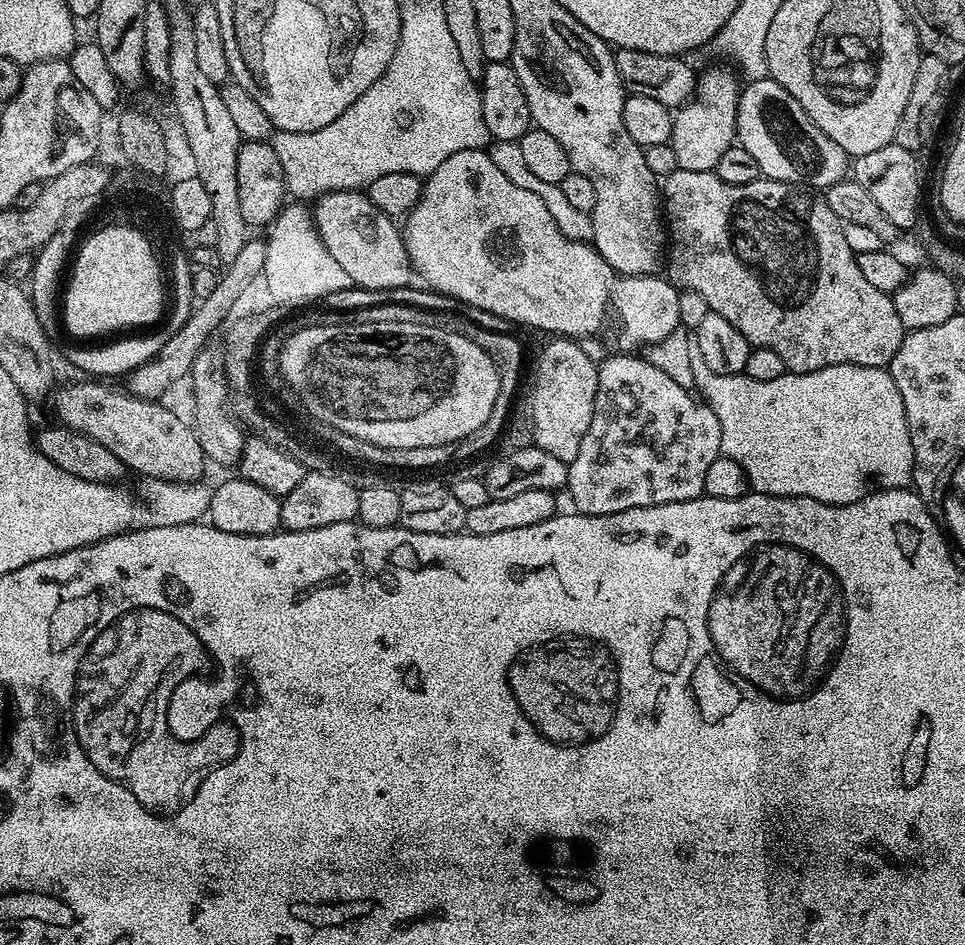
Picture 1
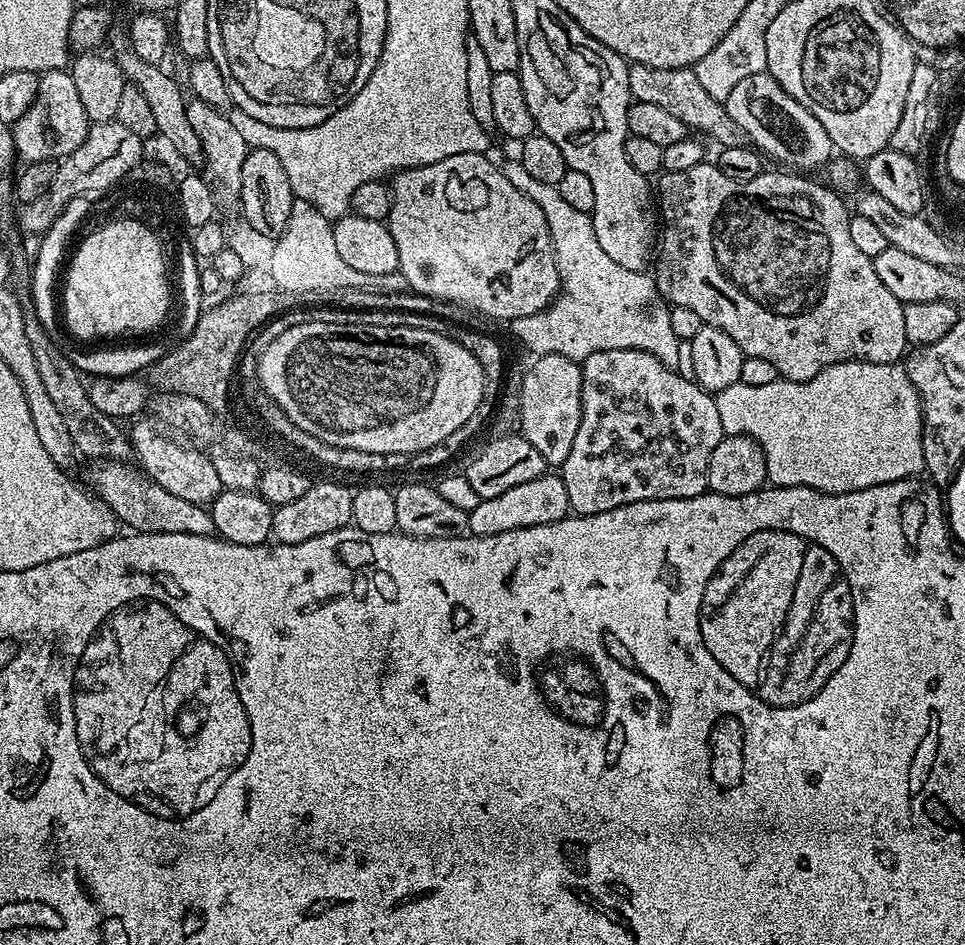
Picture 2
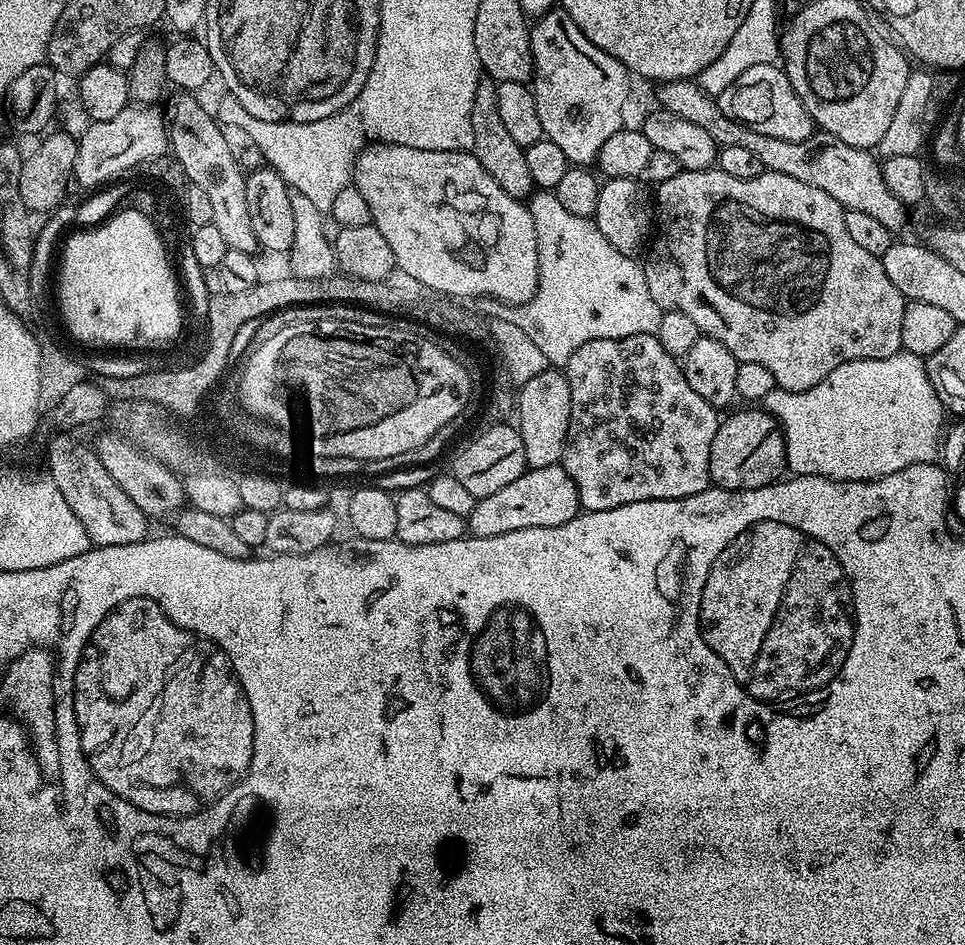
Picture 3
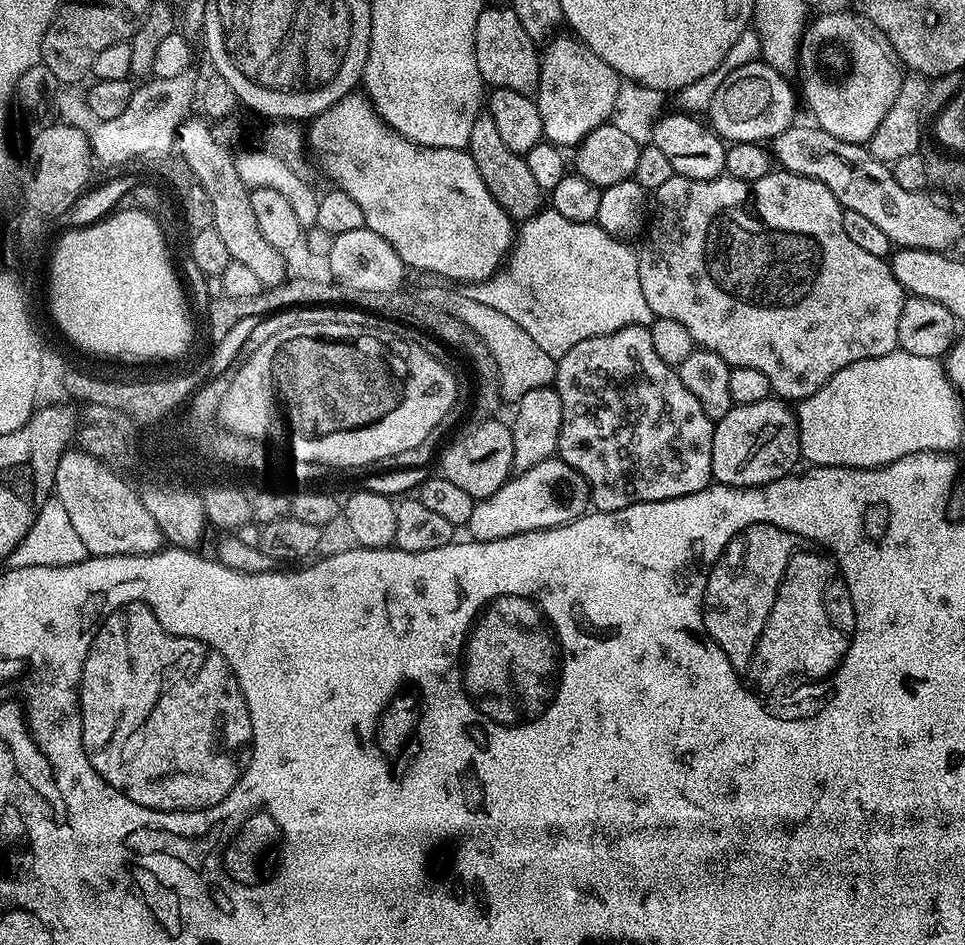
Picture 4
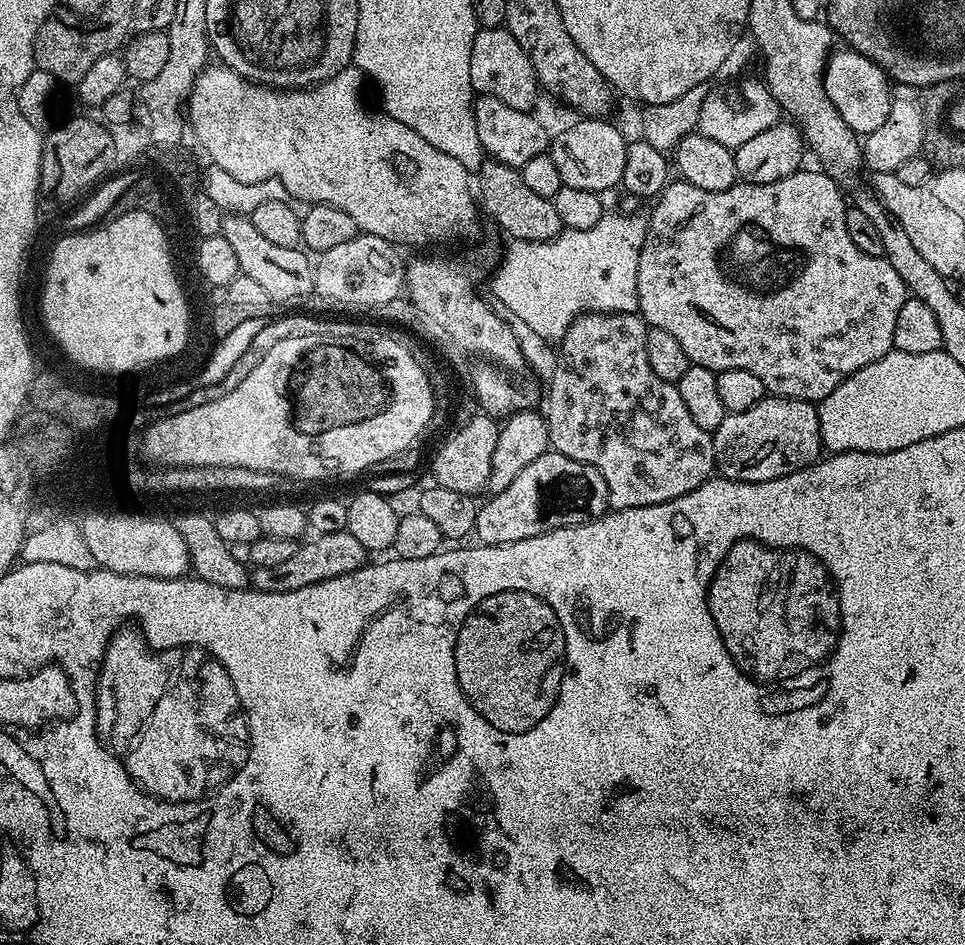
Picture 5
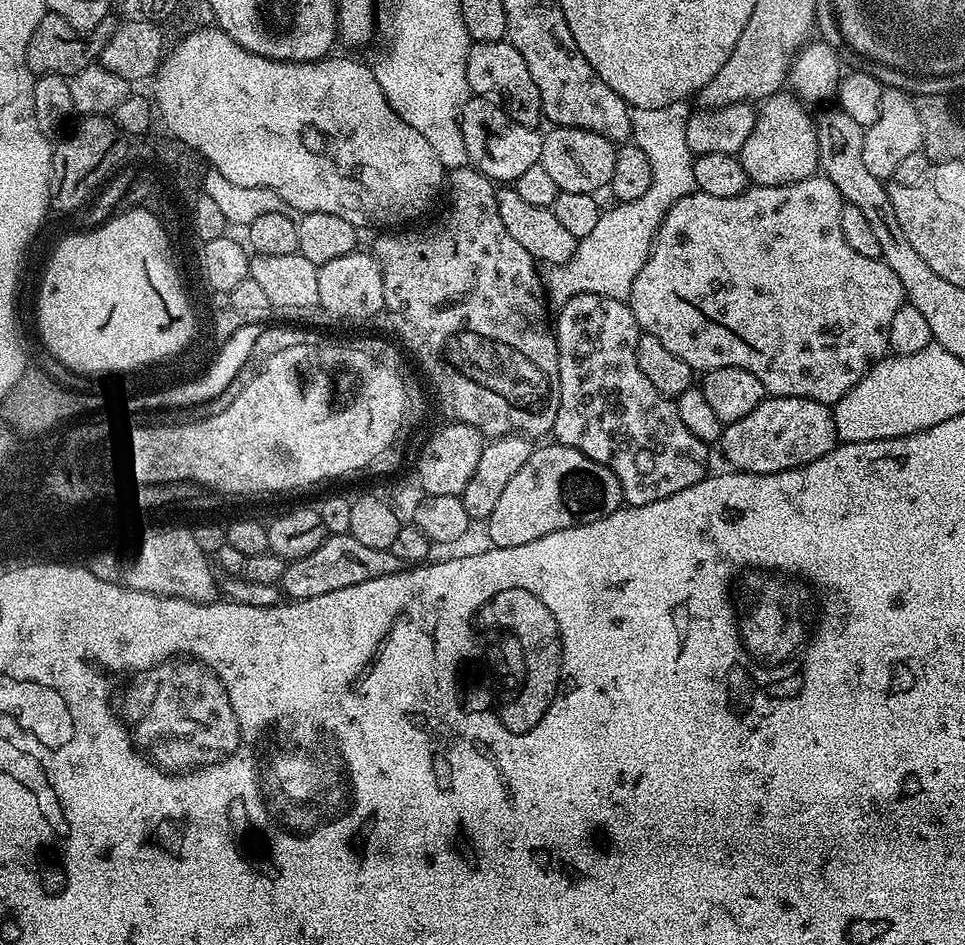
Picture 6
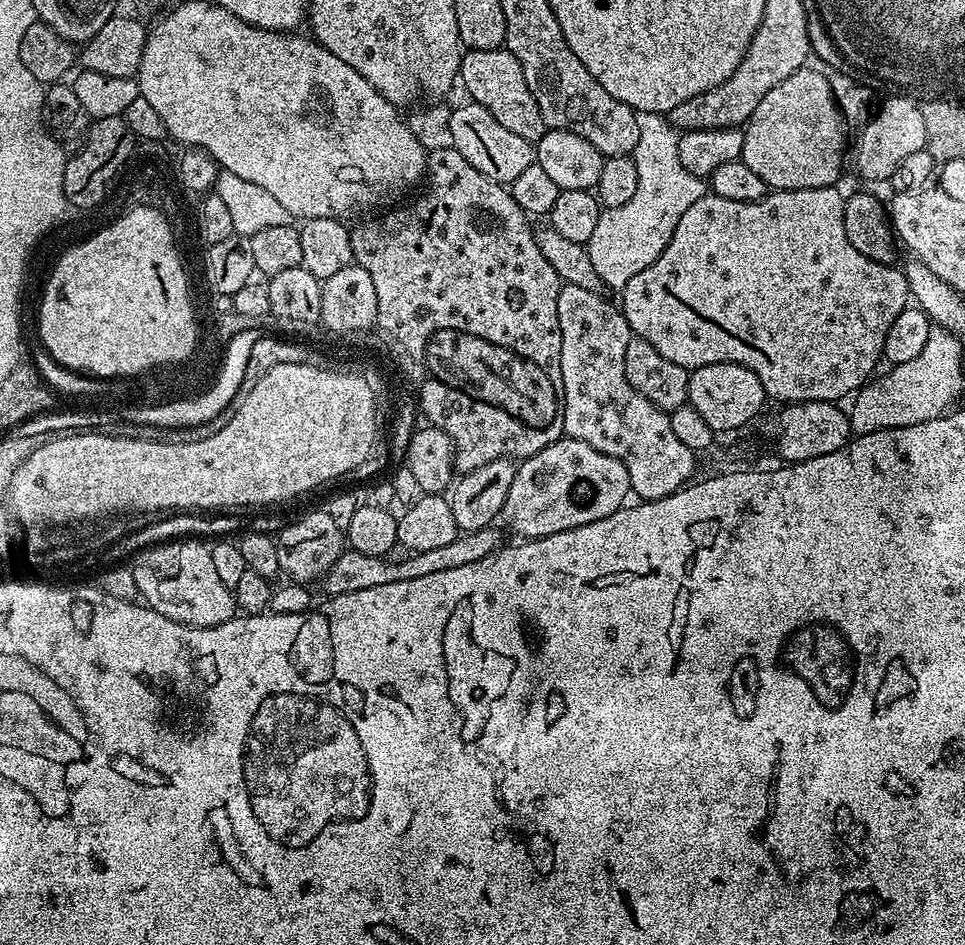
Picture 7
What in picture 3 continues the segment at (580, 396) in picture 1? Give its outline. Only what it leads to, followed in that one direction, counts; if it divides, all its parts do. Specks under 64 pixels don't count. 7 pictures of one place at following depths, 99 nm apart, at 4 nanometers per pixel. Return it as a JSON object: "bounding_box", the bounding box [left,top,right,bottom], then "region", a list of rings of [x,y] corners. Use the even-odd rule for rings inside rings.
{"bounding_box":[518,366,572,468],"region":[[[549,366],[544,372],[531,378],[518,388],[518,427],[522,446],[526,446],[528,468],[554,466],[564,459],[564,447],[568,444],[568,427],[572,421],[570,382],[563,371]]]}

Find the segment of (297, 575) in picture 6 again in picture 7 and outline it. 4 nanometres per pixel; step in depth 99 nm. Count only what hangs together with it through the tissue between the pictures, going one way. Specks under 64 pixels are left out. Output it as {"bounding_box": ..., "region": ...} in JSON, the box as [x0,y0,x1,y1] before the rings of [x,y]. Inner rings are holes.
{"bounding_box":[322,527,502,597],"region":[[[491,527],[483,528],[477,532],[465,532],[457,536],[454,542],[449,542],[447,546],[413,552],[406,562],[401,563],[390,562],[386,556],[345,550],[324,572],[322,577],[323,595],[330,597],[354,594],[354,590],[370,590],[370,586],[390,586],[390,582],[410,582],[410,578],[422,578],[426,574],[439,574],[441,570],[458,570],[458,566],[467,566],[469,562],[478,562],[482,558],[492,555],[501,547],[502,541],[496,531],[495,527]]]}

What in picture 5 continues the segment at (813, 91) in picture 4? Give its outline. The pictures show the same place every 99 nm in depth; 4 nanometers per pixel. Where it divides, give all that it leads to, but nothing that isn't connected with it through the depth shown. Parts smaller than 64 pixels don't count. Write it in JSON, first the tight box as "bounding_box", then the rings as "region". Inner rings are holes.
{"bounding_box":[824,50,892,134],"region":[[[836,50],[829,56],[828,65],[824,68],[824,89],[834,110],[838,110],[838,114],[842,116],[842,122],[846,122],[846,126],[850,126],[850,130],[854,130],[858,134],[867,134],[878,130],[878,126],[882,126],[882,122],[886,122],[886,114],[890,114],[892,88],[887,74],[873,60],[866,58],[861,52],[844,51]]]}

